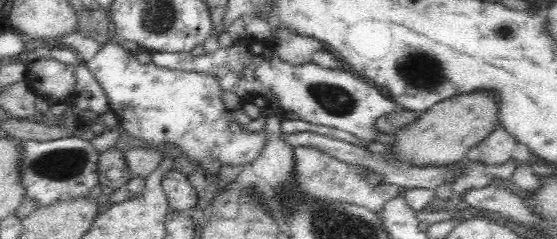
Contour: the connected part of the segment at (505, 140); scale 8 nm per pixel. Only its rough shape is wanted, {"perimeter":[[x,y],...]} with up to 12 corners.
{"perimeter":[[495,128],[466,158],[499,166],[512,160],[518,141]]}

